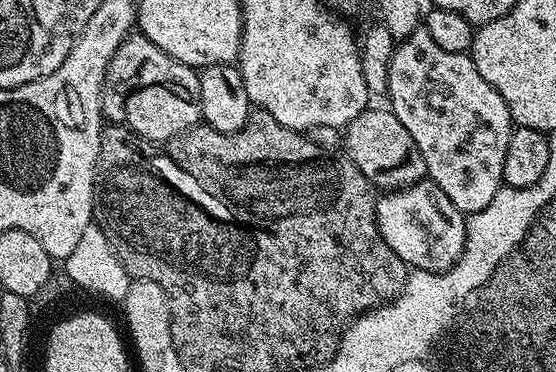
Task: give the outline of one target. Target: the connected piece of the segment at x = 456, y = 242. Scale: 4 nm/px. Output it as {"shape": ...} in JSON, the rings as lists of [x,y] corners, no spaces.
{"shape":[[[428,178],[378,199],[377,225],[384,241],[405,264],[422,272],[445,272],[458,260],[466,240],[465,222],[464,213]]]}

